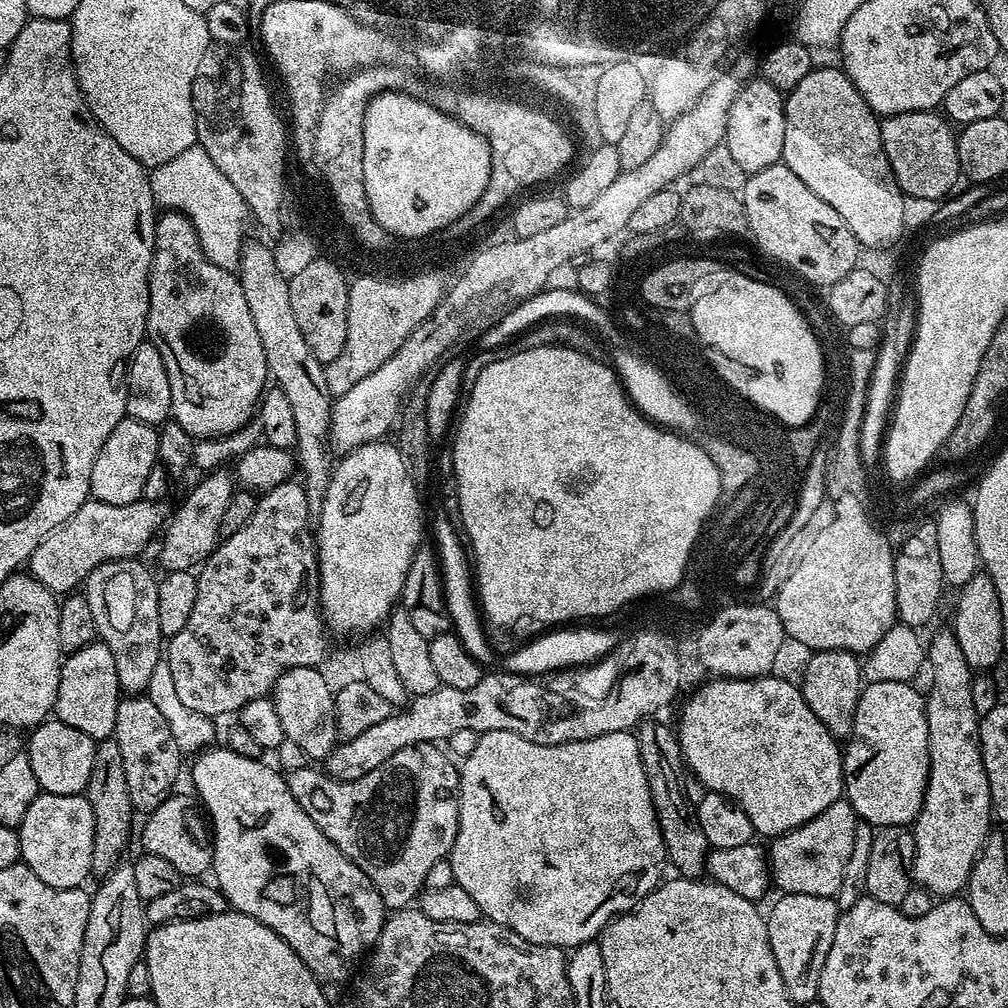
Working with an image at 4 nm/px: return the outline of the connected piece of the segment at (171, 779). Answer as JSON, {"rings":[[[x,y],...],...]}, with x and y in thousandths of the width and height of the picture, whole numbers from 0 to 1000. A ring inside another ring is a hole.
{"rings":[[[127,688],[117,700],[113,733],[121,744],[121,757],[125,763],[125,780],[129,784],[129,796],[136,807],[146,808],[157,804],[165,792],[172,789],[175,773],[179,770],[181,747],[169,720],[157,700],[149,696],[146,688]]]}

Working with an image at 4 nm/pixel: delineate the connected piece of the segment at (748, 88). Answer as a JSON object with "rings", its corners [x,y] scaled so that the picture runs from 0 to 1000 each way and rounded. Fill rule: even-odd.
{"rings":[[[747,77],[736,85],[732,97],[728,97],[728,105],[724,105],[724,117],[720,117],[717,142],[742,173],[775,162],[780,141],[778,97],[779,92],[764,81],[757,77]]]}

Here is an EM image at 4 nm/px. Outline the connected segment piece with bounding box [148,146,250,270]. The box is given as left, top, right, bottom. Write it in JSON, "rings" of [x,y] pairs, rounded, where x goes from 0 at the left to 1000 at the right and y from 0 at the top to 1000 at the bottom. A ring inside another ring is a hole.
{"rings":[[[197,145],[181,149],[181,153],[169,157],[169,161],[161,161],[161,165],[150,168],[147,180],[156,207],[178,208],[188,216],[196,232],[196,240],[212,264],[237,267],[238,252],[244,241],[242,221],[248,218],[248,207],[240,192],[232,188],[232,181],[228,181],[228,177],[224,177],[224,173],[212,165],[204,149]]]}

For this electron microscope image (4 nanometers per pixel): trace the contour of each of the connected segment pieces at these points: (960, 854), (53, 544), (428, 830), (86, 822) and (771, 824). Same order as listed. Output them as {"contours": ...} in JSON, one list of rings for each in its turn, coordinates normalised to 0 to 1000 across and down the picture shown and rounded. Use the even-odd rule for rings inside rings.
{"contours":[[[[938,625],[929,627],[925,636],[919,639],[919,659],[925,662],[925,691],[920,691],[919,712],[923,728],[923,764],[921,779],[913,807],[904,818],[909,836],[909,854],[905,857],[904,872],[918,885],[929,891],[944,891],[955,886],[960,879],[962,863],[966,859],[972,842],[976,840],[981,828],[980,819],[986,815],[982,776],[978,772],[978,760],[974,756],[972,743],[972,709],[966,704],[963,677],[966,664],[958,657],[954,641],[950,641],[947,627]]],[[[88,494],[69,515],[62,518],[62,522],[38,538],[26,561],[27,566],[52,587],[70,588],[78,584],[99,560],[138,553],[139,547],[151,535],[154,537],[164,523],[169,512],[169,504],[165,501],[158,496],[140,494],[125,502],[109,502],[100,496]]],[[[432,737],[408,738],[354,774],[333,774],[313,760],[291,761],[284,773],[292,796],[367,871],[382,902],[396,903],[416,890],[427,859],[441,852],[450,839],[456,767],[448,757],[449,751]]],[[[41,786],[30,796],[30,804],[26,804],[26,812],[22,812],[18,824],[22,835],[21,854],[46,879],[77,881],[86,869],[92,868],[93,804],[89,804],[86,789]]],[[[770,670],[749,671],[739,675],[703,674],[703,679],[696,680],[680,696],[679,703],[675,706],[675,722],[673,721],[675,748],[682,765],[684,762],[687,765],[686,769],[694,774],[701,785],[711,786],[726,794],[738,805],[740,812],[744,812],[747,826],[751,830],[762,829],[761,831],[775,829],[800,815],[804,815],[804,812],[815,808],[815,804],[819,804],[819,800],[823,800],[828,794],[834,793],[837,785],[837,756],[834,739],[829,739],[832,738],[830,731],[825,730],[823,724],[819,724],[819,720],[815,720],[815,716],[812,716],[812,711],[808,709],[808,704],[804,704],[804,700],[800,700],[800,692],[795,688],[793,682],[787,676],[785,679],[784,676],[777,675],[776,672]]]]}

